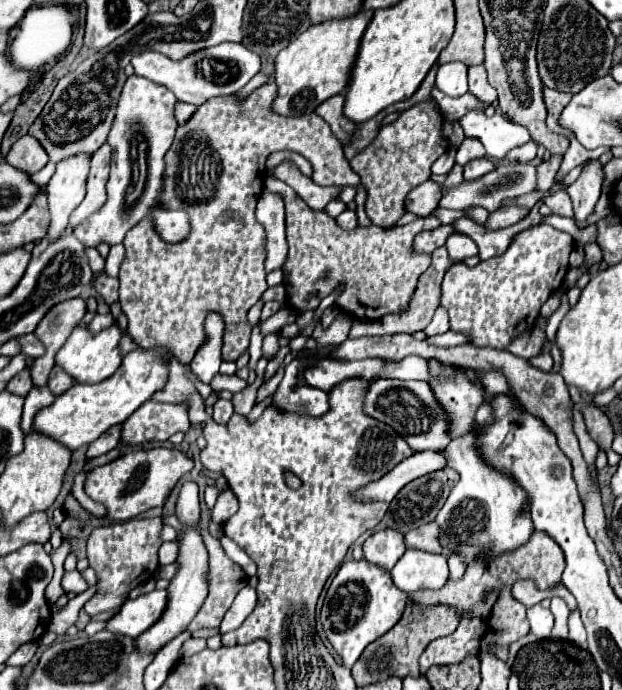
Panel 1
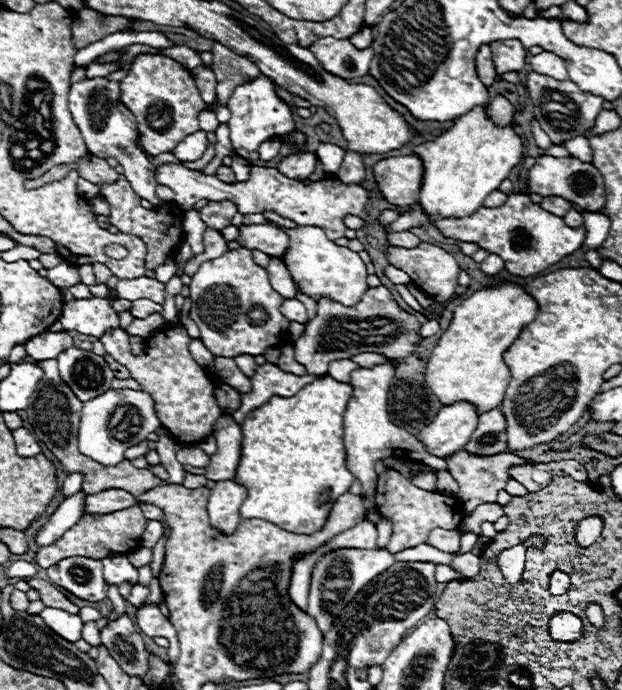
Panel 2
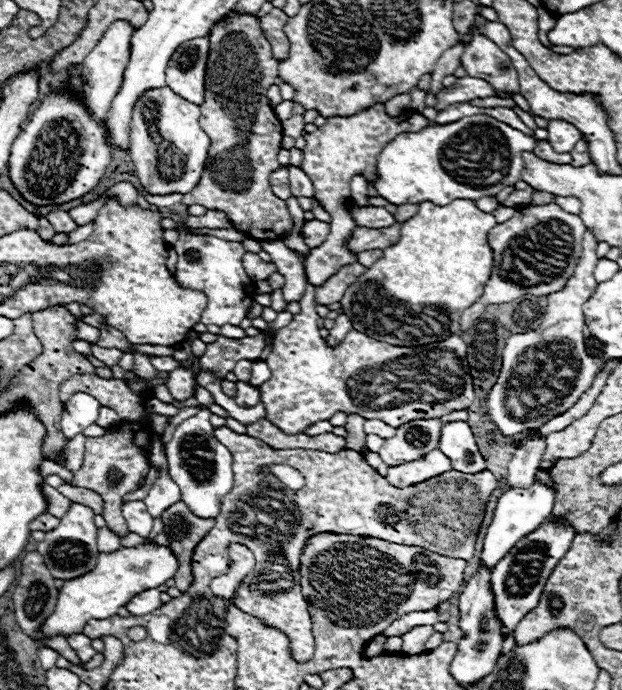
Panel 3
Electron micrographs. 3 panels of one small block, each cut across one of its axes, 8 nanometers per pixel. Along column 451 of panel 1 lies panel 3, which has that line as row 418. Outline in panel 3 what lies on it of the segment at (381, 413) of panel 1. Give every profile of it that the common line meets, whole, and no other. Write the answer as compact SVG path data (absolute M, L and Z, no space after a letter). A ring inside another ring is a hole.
M412 420L396 428L396 436L384 440L380 456L388 466L398 466L416 460L438 448L442 420Z

